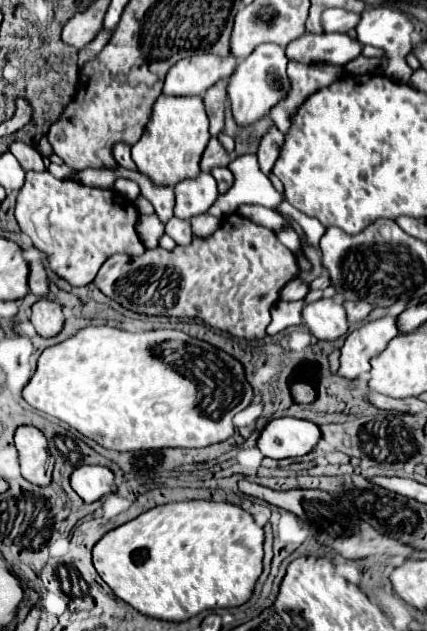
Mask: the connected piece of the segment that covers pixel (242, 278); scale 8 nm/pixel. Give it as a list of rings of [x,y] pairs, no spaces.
[[[232,213],[220,229],[202,239],[194,237],[190,247],[166,251],[148,249],[140,257],[114,255],[98,271],[94,285],[124,309],[142,315],[196,317],[238,339],[254,341],[266,337],[270,307],[280,289],[300,273],[296,255],[278,243],[274,231]]]

